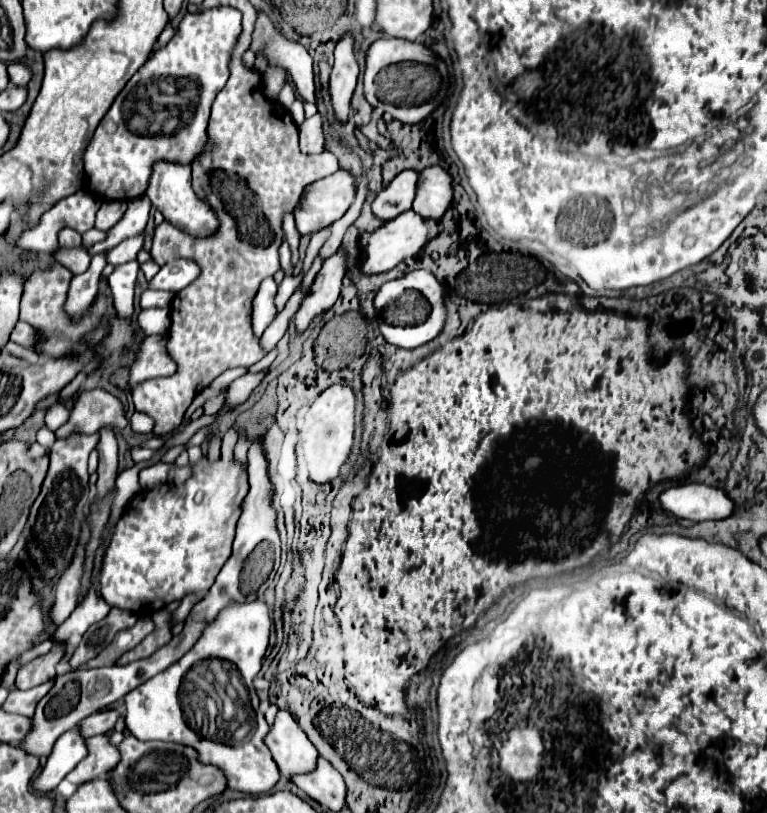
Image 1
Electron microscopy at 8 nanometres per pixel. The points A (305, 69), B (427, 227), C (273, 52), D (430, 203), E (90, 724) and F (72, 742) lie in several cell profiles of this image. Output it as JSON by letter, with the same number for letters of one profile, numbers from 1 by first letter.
{"A":1,"B":2,"C":1,"D":3,"E":4,"F":5}

